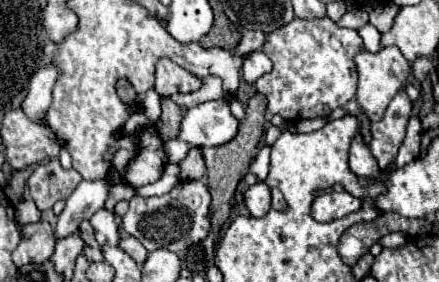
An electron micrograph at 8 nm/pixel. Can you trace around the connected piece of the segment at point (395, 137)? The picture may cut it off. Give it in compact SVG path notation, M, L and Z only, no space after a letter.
M401 89L389 103L383 119L377 123L369 123L371 141L367 147L377 159L381 171L387 169L387 165L397 157L397 151L405 139L405 125L409 121L411 107L411 99L407 97L405 89Z

